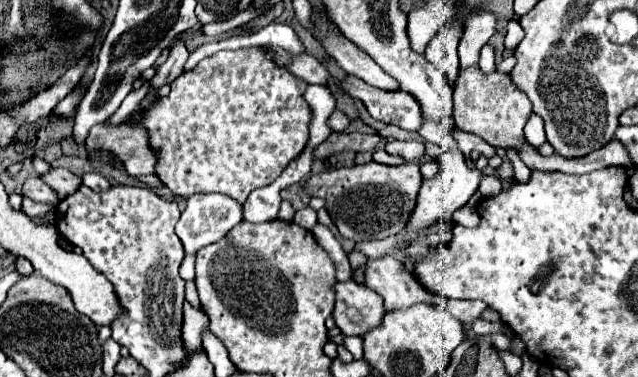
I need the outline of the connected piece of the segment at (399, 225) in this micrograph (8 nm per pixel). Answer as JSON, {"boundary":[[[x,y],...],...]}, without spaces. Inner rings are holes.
{"boundary":[[[371,161],[365,165],[341,167],[337,171],[329,169],[321,175],[313,175],[305,183],[305,191],[313,197],[325,197],[325,207],[333,217],[341,237],[361,243],[385,239],[405,227],[415,207],[421,179],[419,163],[403,163],[393,167]]]}

